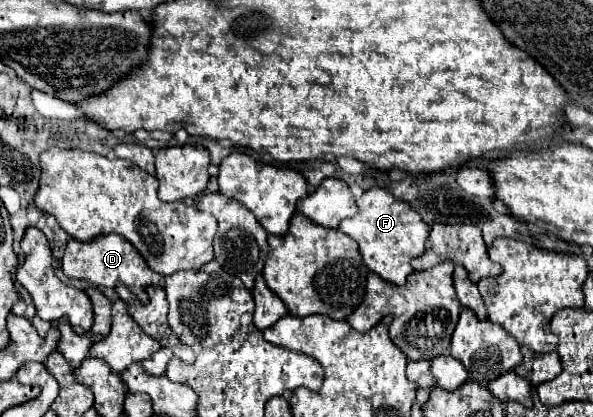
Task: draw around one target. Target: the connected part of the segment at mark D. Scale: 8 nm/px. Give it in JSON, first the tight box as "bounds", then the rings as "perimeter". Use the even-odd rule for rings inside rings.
{"bounds":[62,233,162,297],"perimeter":[[[108,233],[98,237],[96,241],[76,241],[70,239],[62,257],[62,269],[72,279],[84,279],[96,287],[114,287],[118,281],[122,281],[136,297],[142,297],[144,289],[150,285],[160,285],[162,277],[158,273],[152,273],[142,255],[128,243],[124,237],[116,233]]]}

